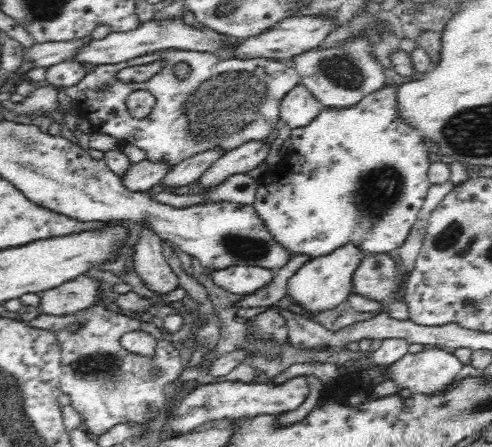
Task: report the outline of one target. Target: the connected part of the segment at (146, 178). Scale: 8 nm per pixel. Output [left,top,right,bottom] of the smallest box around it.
[122,158,175,192]

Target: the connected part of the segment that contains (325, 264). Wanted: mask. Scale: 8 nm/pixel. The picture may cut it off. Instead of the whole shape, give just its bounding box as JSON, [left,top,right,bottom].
[287,239,366,314]

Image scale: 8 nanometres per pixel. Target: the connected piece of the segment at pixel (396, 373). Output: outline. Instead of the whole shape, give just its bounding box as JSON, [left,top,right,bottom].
[389,347,464,393]

